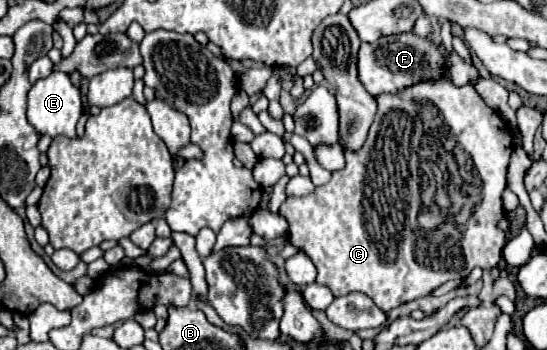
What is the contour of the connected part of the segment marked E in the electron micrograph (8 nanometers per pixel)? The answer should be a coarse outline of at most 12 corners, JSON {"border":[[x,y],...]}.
{"border":[[65,72],[37,80],[27,118],[39,134],[73,138],[79,88]]}

